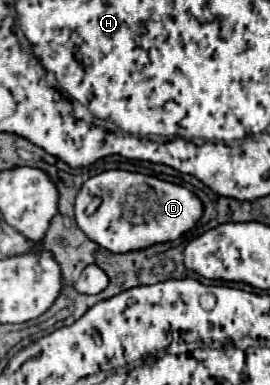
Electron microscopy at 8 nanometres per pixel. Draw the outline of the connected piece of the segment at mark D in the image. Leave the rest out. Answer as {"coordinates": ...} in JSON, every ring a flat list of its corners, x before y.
{"coordinates":[[99,173,83,183,75,201,75,221,79,229,111,253,129,253,155,243,175,241,187,233,201,215,203,203,195,193,181,185,159,181,157,177,141,173]]}

